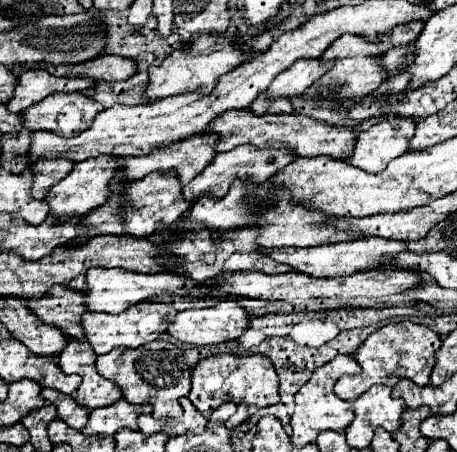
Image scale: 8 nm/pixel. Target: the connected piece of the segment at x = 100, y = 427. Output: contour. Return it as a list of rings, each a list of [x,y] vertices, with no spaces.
[[[125,398],[117,400],[111,406],[95,408],[89,414],[89,422],[81,430],[85,436],[113,436],[119,428],[137,430],[137,416],[151,414],[149,404],[129,404]]]

